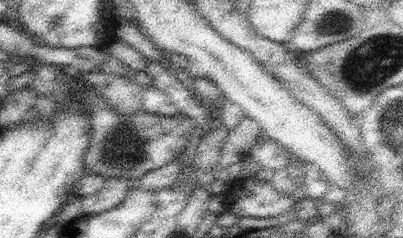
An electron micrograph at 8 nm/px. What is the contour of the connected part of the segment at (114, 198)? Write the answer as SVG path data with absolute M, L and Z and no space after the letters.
M128 177L108 178L100 191L81 197L81 214L98 215L120 205L126 199L132 185L133 181Z

